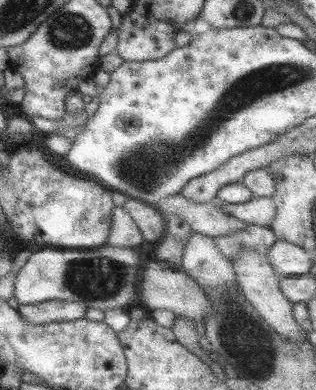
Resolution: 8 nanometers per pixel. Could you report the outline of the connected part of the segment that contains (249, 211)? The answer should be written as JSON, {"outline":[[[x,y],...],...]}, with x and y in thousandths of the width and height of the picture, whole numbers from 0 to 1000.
{"outline":[[[858,505],[794,508],[782,518],[744,523],[696,518],[696,523],[680,526],[699,531],[750,567],[763,564],[775,574],[842,585],[858,577],[858,562],[870,556],[873,538]]]}

